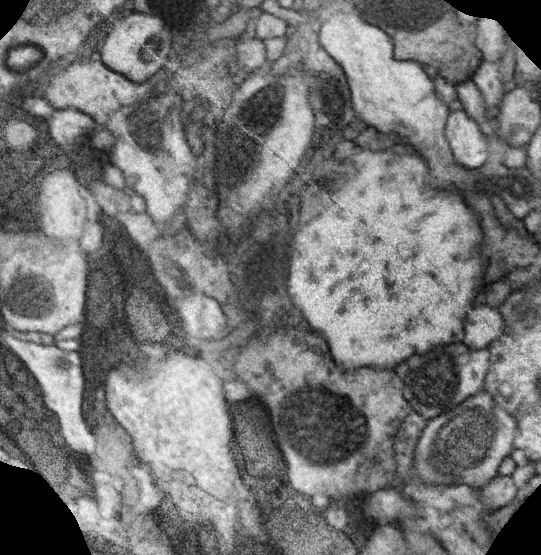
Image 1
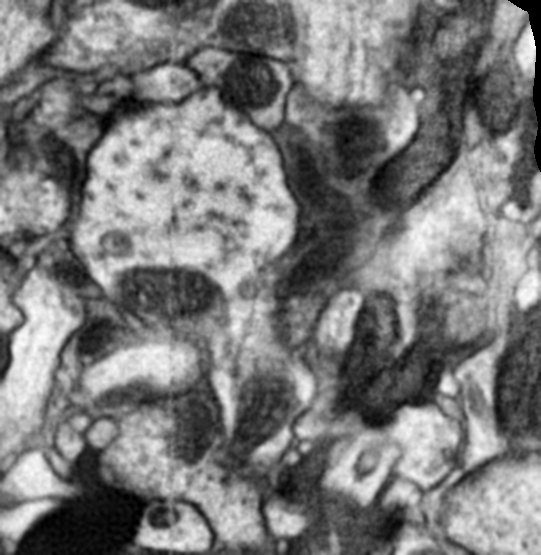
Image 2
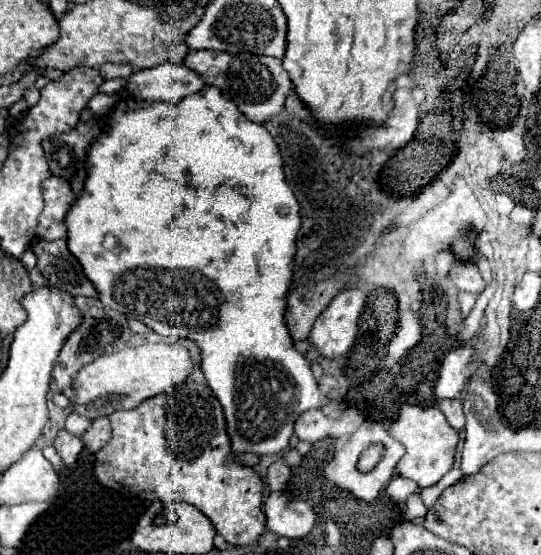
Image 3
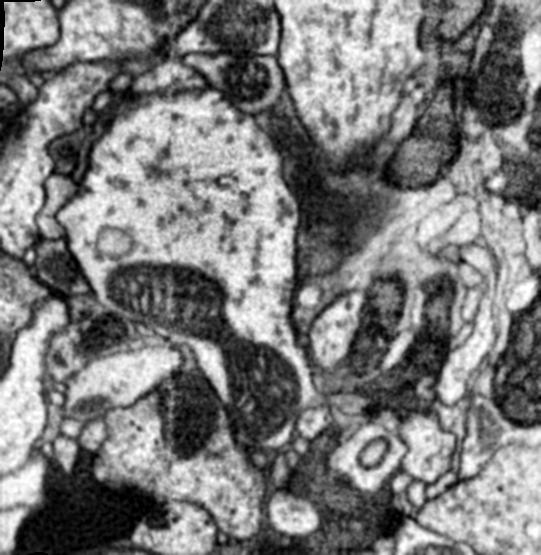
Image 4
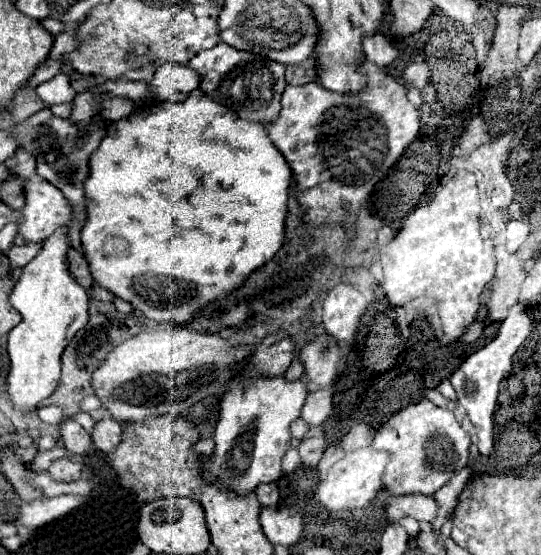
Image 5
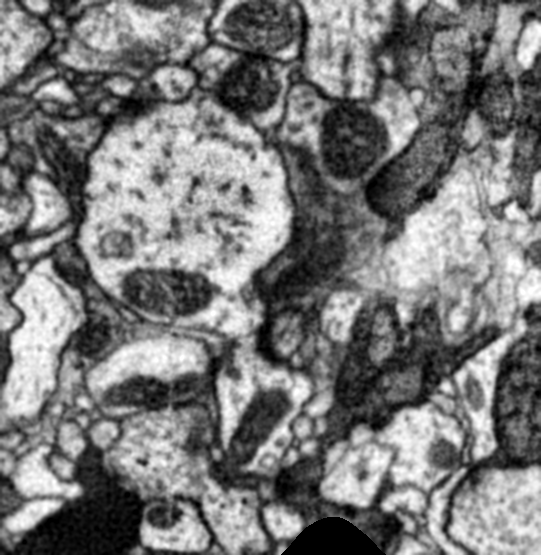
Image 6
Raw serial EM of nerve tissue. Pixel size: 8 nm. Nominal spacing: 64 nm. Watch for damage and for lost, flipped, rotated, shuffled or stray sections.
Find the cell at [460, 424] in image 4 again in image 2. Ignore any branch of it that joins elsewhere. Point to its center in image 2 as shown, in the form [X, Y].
[450, 406]

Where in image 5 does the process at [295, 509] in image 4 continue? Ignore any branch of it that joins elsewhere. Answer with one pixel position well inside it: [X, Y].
[284, 526]

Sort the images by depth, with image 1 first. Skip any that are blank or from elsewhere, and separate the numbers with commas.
1, 5, 6, 2, 3, 4

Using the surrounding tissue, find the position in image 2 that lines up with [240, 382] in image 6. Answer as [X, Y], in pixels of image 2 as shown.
[240, 382]

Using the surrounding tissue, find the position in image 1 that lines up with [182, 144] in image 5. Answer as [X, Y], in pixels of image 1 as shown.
[430, 293]

